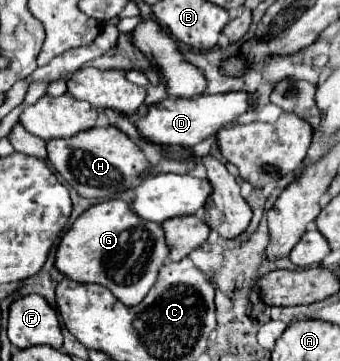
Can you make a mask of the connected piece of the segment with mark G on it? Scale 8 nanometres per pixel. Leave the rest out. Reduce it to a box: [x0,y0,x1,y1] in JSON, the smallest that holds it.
[56,189,168,305]

